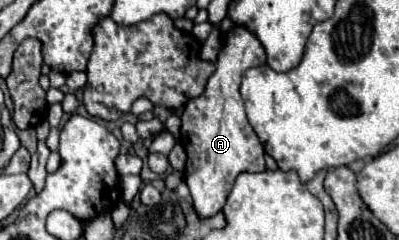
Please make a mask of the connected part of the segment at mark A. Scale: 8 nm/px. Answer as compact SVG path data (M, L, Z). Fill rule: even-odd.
M232 27L224 39L224 47L216 61L216 71L208 79L206 91L184 105L180 129L180 143L188 155L184 179L190 189L192 205L200 217L212 217L222 211L240 173L260 173L266 169L264 147L246 119L244 101L238 91L242 73L264 63L266 53L256 35L244 27Z

